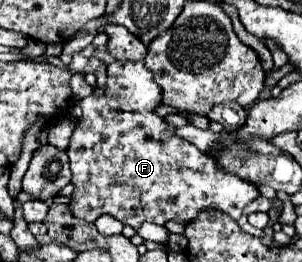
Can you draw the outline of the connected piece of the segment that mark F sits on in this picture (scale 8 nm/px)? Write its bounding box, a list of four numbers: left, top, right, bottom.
[66,62,260,230]

